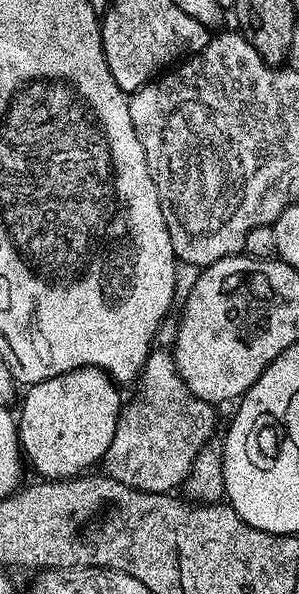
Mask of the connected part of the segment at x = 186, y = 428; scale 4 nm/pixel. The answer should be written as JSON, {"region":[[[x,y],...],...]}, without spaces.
{"region":[[[150,349],[143,364],[134,402],[121,411],[117,420],[119,436],[107,448],[103,470],[110,476],[119,476],[123,484],[136,490],[167,494],[184,483],[200,450],[214,437],[217,414],[214,403],[195,396],[177,375],[172,349],[157,349]]]}

